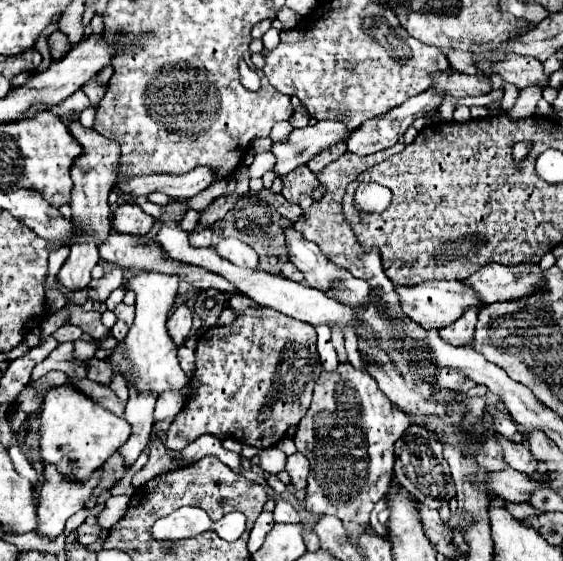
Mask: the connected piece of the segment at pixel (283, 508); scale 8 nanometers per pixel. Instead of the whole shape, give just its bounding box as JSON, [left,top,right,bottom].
[273,501,301,523]

